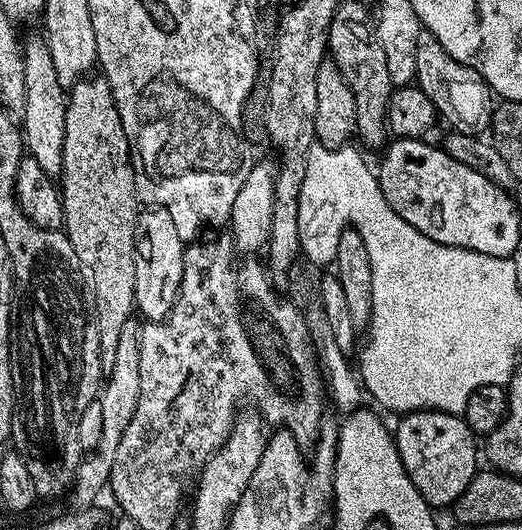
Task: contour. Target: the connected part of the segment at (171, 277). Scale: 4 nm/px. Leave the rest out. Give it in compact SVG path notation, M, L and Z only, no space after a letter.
M161 208L143 209L138 215L136 228L136 292L134 305L137 313L146 322L161 322L168 317L174 302L178 299L182 277L184 276L184 252L180 232L176 232L176 223L172 216Z

